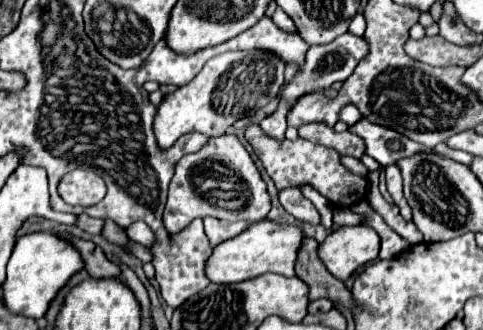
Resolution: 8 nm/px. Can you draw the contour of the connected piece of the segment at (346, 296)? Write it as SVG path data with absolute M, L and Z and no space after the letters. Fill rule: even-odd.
M304 238L300 256L296 260L296 276L310 286L310 300L330 298L334 304L340 302L346 308L352 308L350 290L326 270L318 258L318 242L312 238Z

